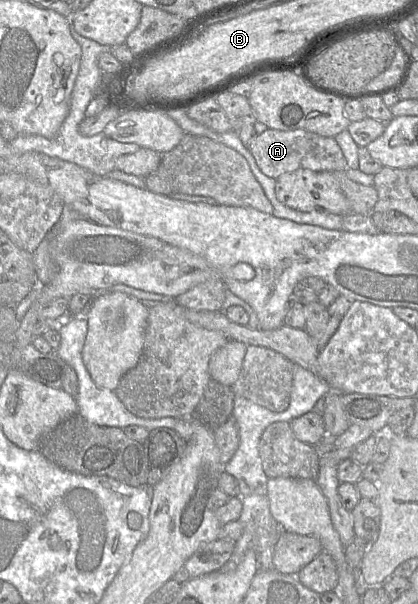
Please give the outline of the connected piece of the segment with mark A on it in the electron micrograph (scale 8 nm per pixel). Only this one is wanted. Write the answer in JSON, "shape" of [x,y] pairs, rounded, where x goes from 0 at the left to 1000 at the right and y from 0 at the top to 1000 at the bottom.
{"shape":[[[641,212],[615,224],[593,248],[610,262],[622,281],[658,298],[675,288],[715,280],[746,283],[830,283],[833,280],[821,252],[799,227],[768,225],[725,214],[672,217]]]}

